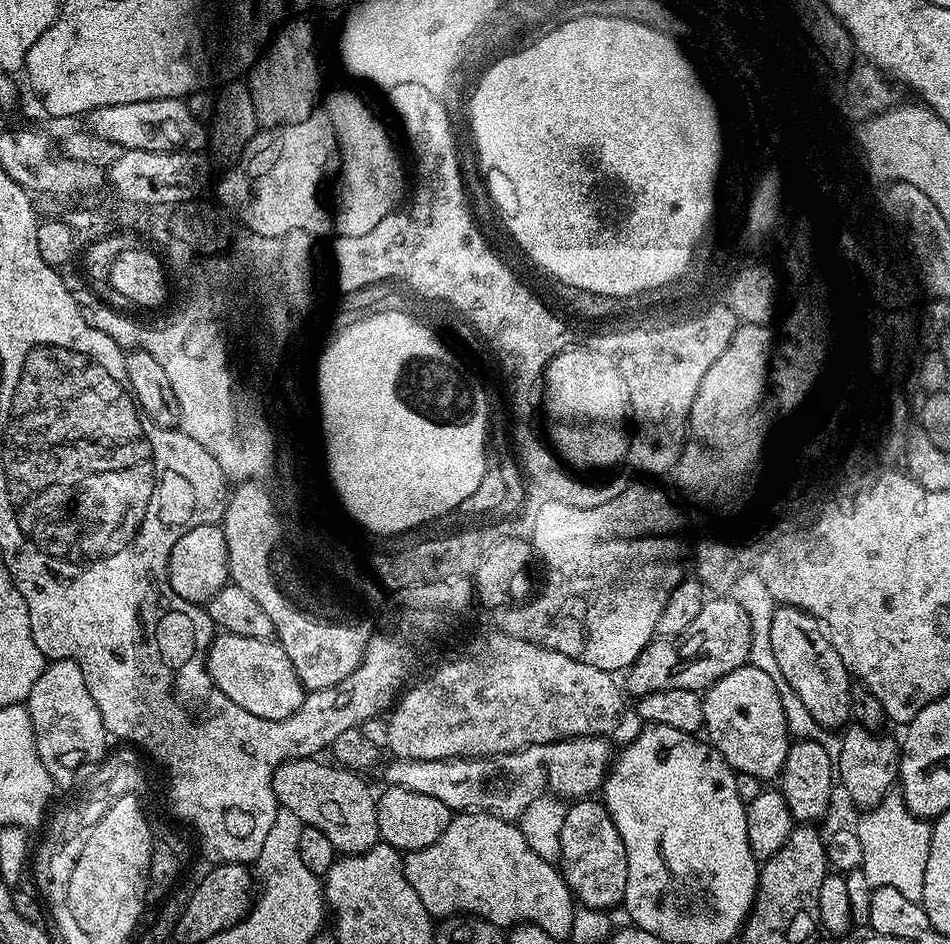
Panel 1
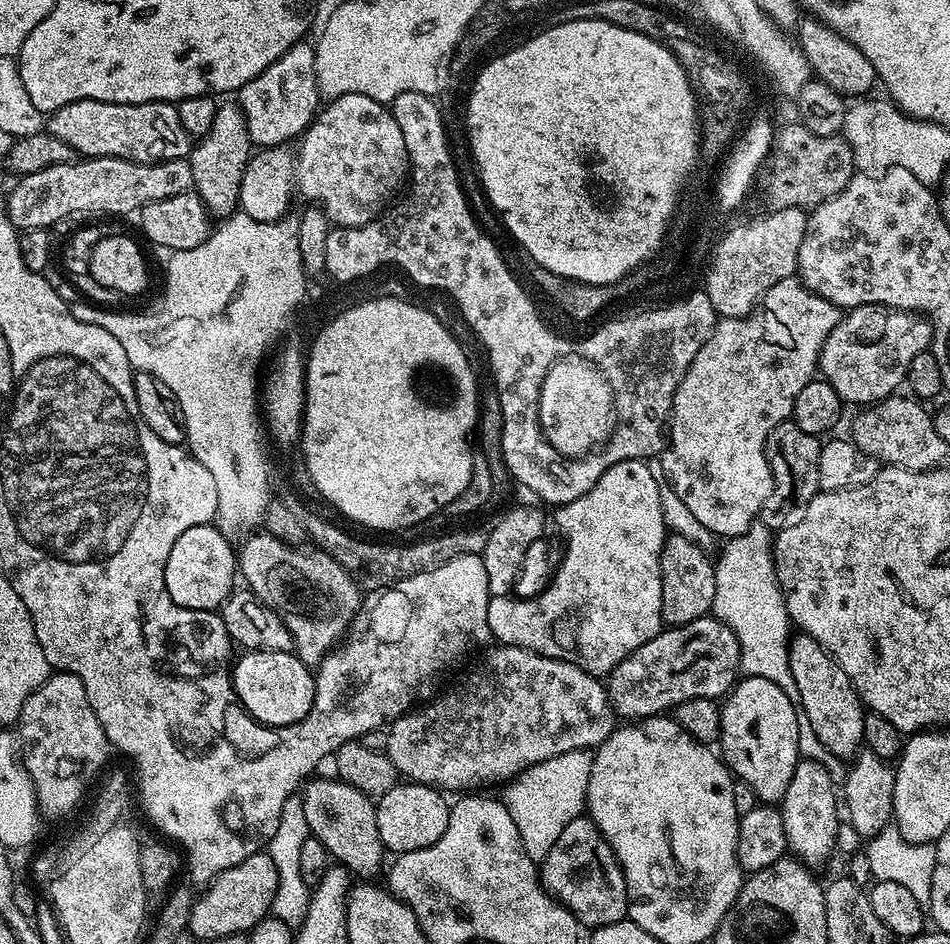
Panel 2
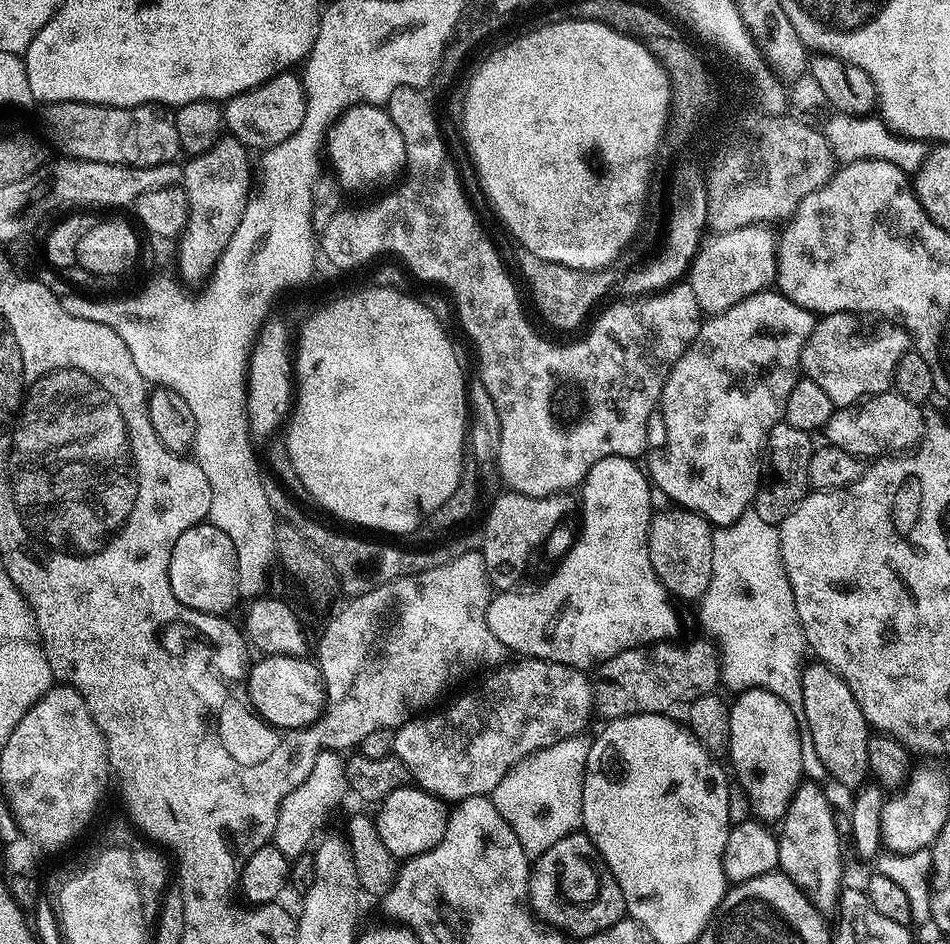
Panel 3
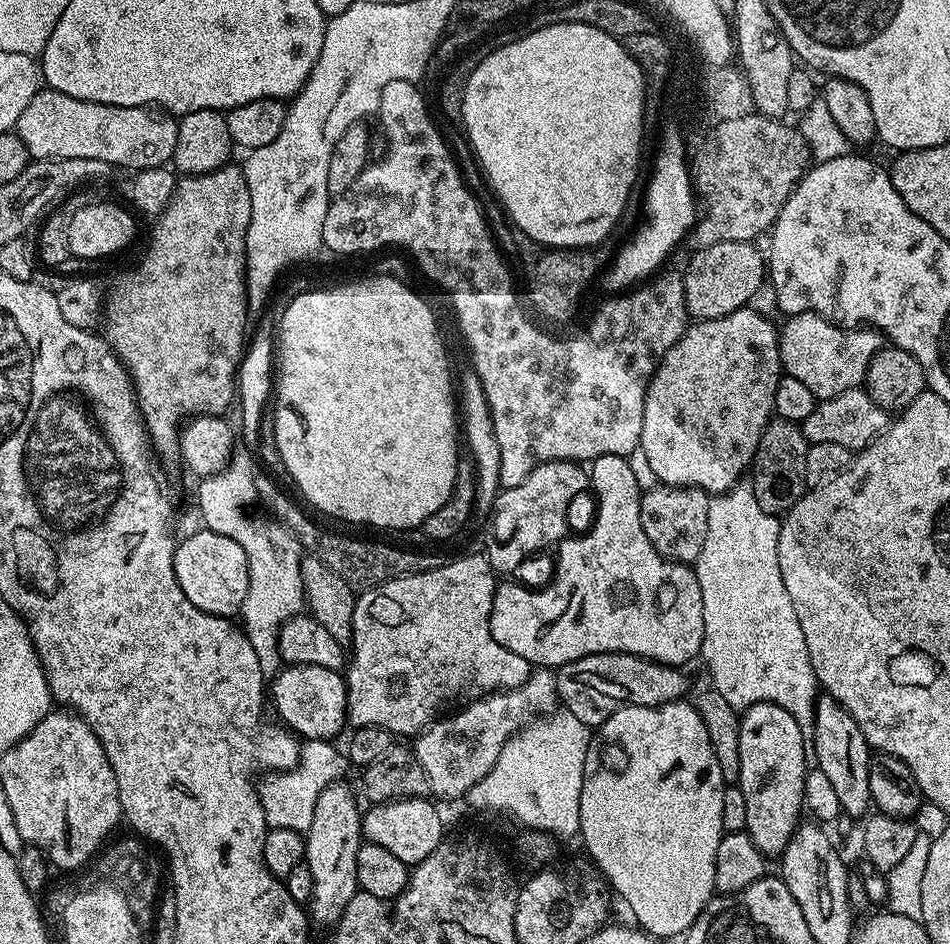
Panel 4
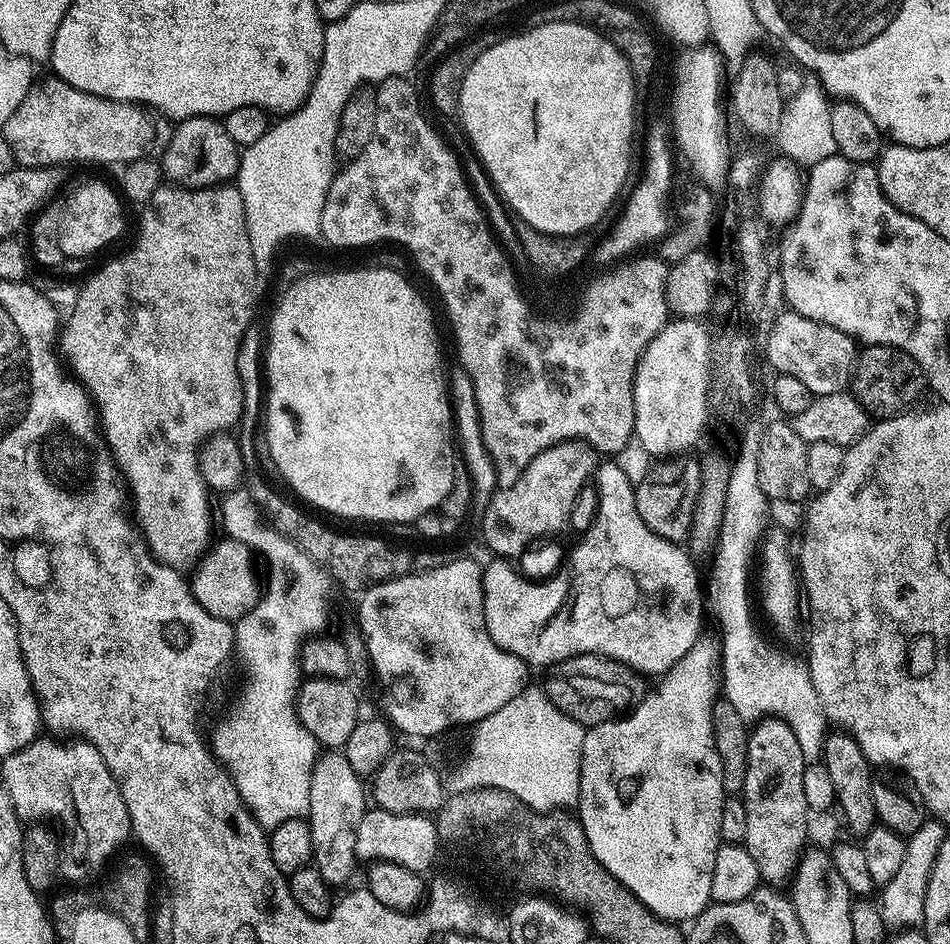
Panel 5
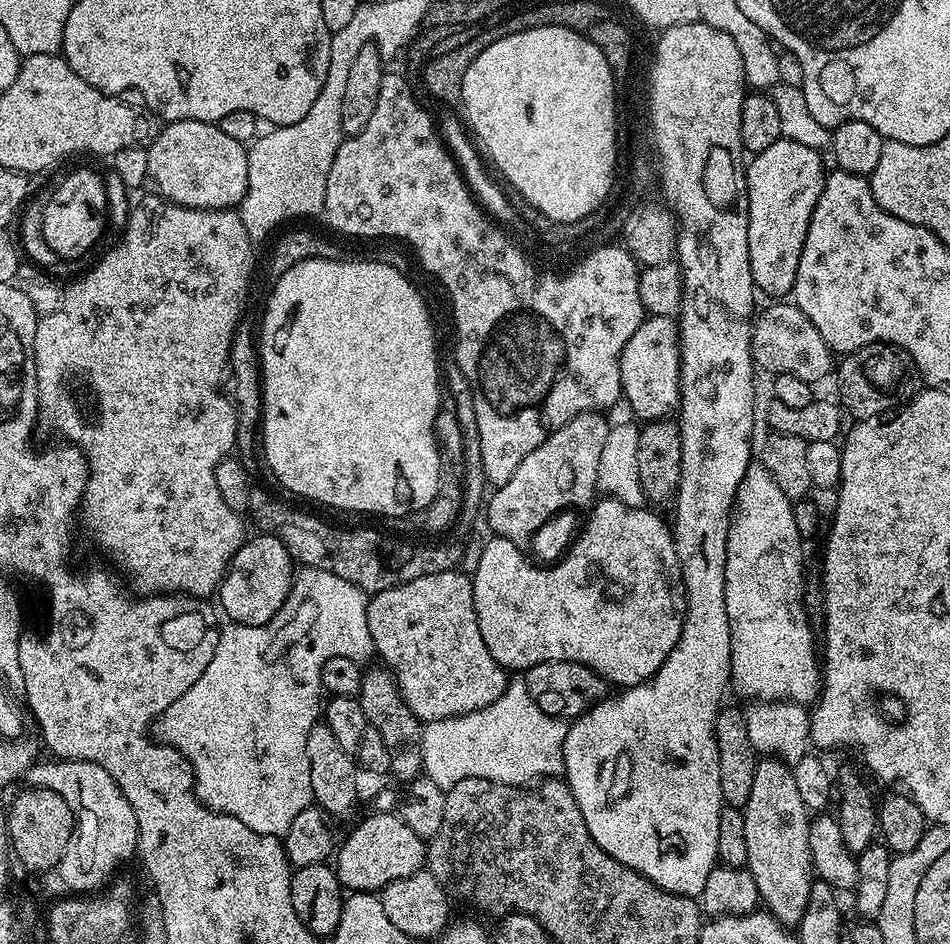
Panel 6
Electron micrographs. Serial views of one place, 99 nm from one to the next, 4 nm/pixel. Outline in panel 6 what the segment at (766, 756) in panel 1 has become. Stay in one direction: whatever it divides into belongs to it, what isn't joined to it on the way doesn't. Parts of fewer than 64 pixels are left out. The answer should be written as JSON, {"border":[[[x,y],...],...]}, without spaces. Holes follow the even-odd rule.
{"border":[[[760,758],[754,786],[743,809],[747,869],[758,886],[763,907],[785,926],[799,925],[812,893],[814,871],[810,854],[810,811],[798,794],[793,769],[777,758]]]}

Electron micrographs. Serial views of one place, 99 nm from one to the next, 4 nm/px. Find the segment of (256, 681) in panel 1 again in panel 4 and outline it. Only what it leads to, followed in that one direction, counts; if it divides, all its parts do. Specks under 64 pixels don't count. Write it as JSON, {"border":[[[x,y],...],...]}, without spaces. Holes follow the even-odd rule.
{"border":[[[284,666],[270,680],[270,704],[276,707],[283,723],[304,740],[335,741],[348,724],[348,688],[340,672],[326,666]]]}

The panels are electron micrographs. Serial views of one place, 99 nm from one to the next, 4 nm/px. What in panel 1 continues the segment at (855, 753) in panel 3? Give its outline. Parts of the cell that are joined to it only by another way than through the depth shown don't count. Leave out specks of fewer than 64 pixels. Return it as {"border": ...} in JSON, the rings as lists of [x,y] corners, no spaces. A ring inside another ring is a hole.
{"border":[[[777,607],[771,638],[774,656],[781,668],[781,681],[790,684],[821,729],[843,729],[849,723],[847,720],[851,721],[854,716],[854,680],[842,658],[838,658],[838,650],[834,650],[820,621],[800,608]]]}

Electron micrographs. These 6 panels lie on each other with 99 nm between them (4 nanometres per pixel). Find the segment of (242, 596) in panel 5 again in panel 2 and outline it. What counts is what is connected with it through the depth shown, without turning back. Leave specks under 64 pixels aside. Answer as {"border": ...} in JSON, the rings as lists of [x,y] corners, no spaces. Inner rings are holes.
{"border":[[[215,523],[190,526],[190,530],[174,542],[170,558],[166,558],[164,589],[170,598],[174,598],[178,606],[190,610],[211,612],[219,609],[238,584],[238,554],[232,544],[233,541],[223,536]]]}

